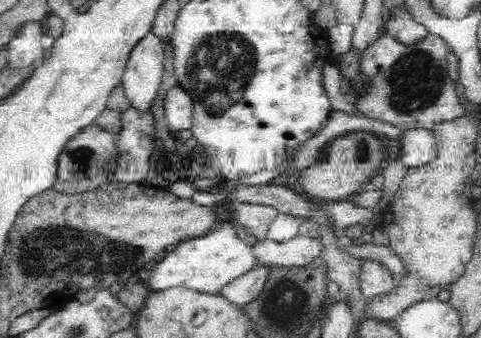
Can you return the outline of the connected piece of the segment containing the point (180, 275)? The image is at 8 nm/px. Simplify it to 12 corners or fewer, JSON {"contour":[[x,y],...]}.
{"contour":[[230,221],[154,265],[151,292],[218,295],[255,266]]}

